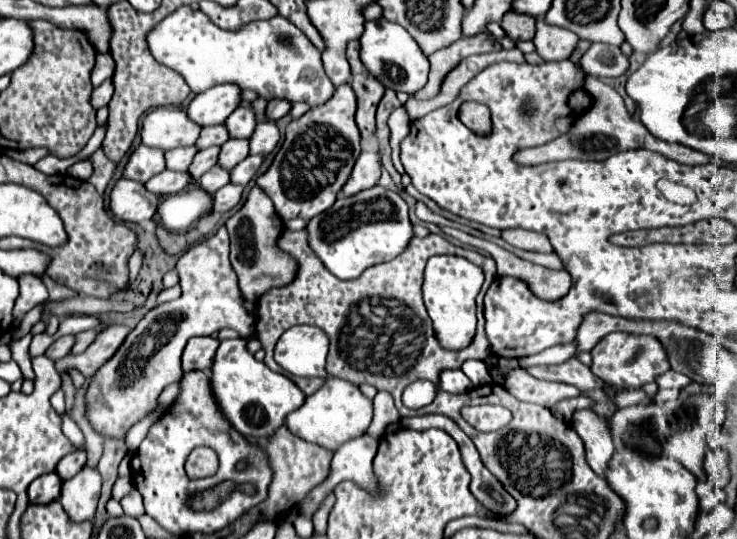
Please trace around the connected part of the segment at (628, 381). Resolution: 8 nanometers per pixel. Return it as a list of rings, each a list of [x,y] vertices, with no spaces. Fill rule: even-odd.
[[[611,333],[599,341],[599,345],[591,351],[591,357],[593,357],[591,371],[597,377],[625,389],[641,389],[645,383],[651,383],[661,373],[669,371],[669,361],[663,345],[655,337],[647,337],[647,335]]]

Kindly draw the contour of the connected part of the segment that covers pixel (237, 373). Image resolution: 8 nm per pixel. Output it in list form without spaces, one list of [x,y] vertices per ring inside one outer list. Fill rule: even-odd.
[[[225,339],[219,345],[215,363],[211,369],[213,393],[219,401],[219,407],[231,421],[231,425],[245,437],[267,439],[285,423],[285,417],[303,405],[303,391],[285,375],[271,371],[265,363],[257,361],[247,349],[245,341]]]

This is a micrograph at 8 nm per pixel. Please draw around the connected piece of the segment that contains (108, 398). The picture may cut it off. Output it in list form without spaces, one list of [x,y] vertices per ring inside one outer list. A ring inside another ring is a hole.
[[[219,227],[213,237],[201,241],[197,247],[187,249],[177,263],[177,271],[183,289],[181,297],[151,309],[127,335],[115,357],[91,379],[87,419],[105,437],[125,439],[127,431],[157,407],[157,397],[163,387],[183,377],[181,353],[191,337],[213,335],[223,327],[239,331],[241,337],[255,331],[255,321],[243,305],[243,295],[229,263],[229,233],[225,227]]]

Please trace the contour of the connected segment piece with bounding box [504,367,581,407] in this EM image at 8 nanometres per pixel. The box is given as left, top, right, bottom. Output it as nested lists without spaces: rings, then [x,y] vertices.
[[[521,367],[510,371],[504,387],[517,399],[543,407],[553,407],[561,399],[581,395],[573,385],[535,379]]]

